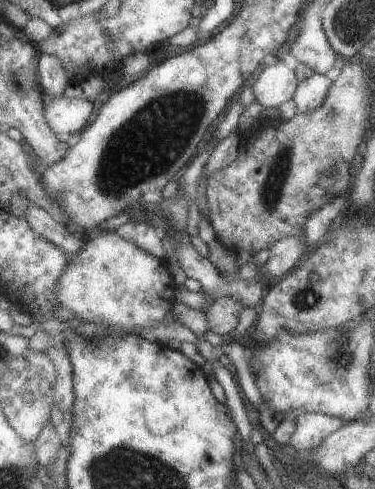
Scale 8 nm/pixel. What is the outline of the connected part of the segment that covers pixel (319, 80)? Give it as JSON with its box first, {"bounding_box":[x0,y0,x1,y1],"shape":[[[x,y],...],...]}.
{"bounding_box":[293,68,341,114],"shape":[[[331,68],[325,74],[313,74],[307,80],[299,82],[295,94],[293,94],[293,102],[295,102],[295,110],[305,114],[311,110],[317,110],[317,106],[321,106],[321,102],[325,102],[325,96],[329,92],[331,82],[339,76],[341,70]]]}

